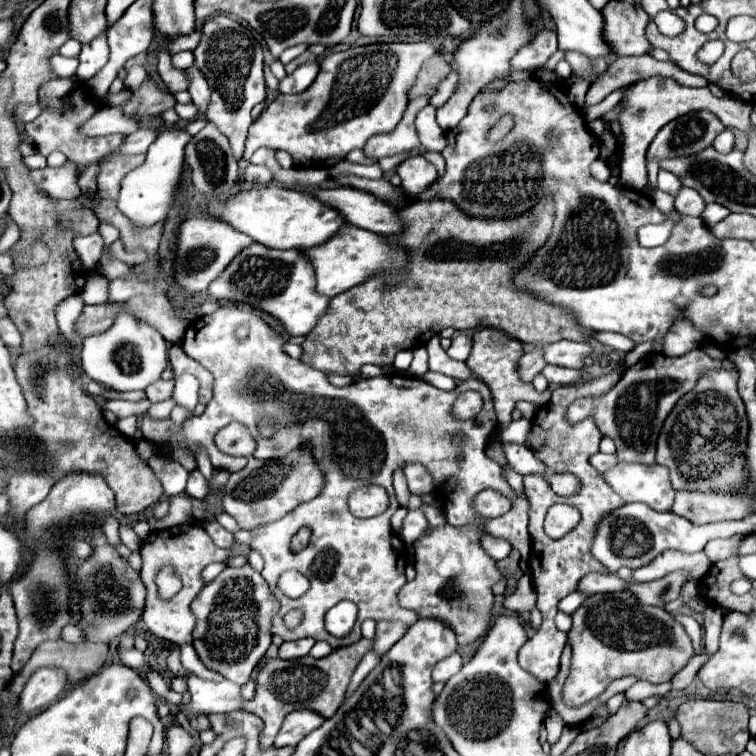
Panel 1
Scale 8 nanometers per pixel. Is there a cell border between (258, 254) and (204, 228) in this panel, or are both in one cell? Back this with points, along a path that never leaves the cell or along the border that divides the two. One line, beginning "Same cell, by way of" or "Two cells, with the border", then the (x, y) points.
Two cells, with the border (225, 269), (228, 269), (233, 259), (237, 258), (237, 255), (240, 255), (246, 248), (249, 248), (256, 242)

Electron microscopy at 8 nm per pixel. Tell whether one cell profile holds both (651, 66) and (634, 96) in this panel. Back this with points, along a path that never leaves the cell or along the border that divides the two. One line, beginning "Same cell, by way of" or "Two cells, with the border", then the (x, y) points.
Two cells, with the border (626, 88), (628, 84), (635, 84), (638, 80), (654, 76), (674, 79), (679, 85), (694, 88), (708, 87)

